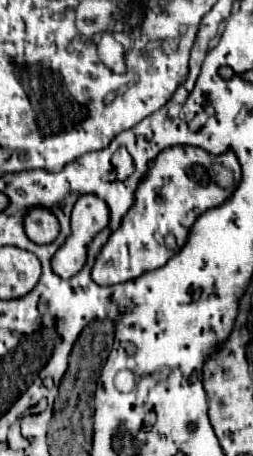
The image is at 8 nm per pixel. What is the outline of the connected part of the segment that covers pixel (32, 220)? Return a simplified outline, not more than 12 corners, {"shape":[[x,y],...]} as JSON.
{"shape":[[44,207],[28,211],[26,235],[38,245],[60,233],[58,219]]}

